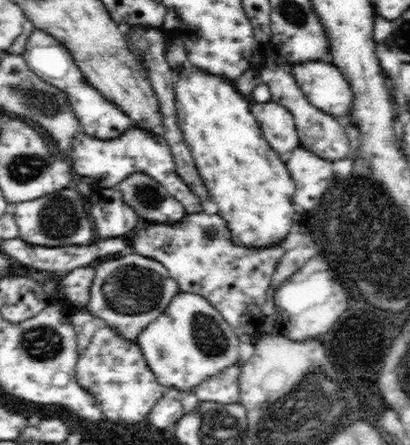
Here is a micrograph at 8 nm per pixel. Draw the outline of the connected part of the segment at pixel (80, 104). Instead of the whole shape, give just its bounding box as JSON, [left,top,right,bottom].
[22,27,136,140]

